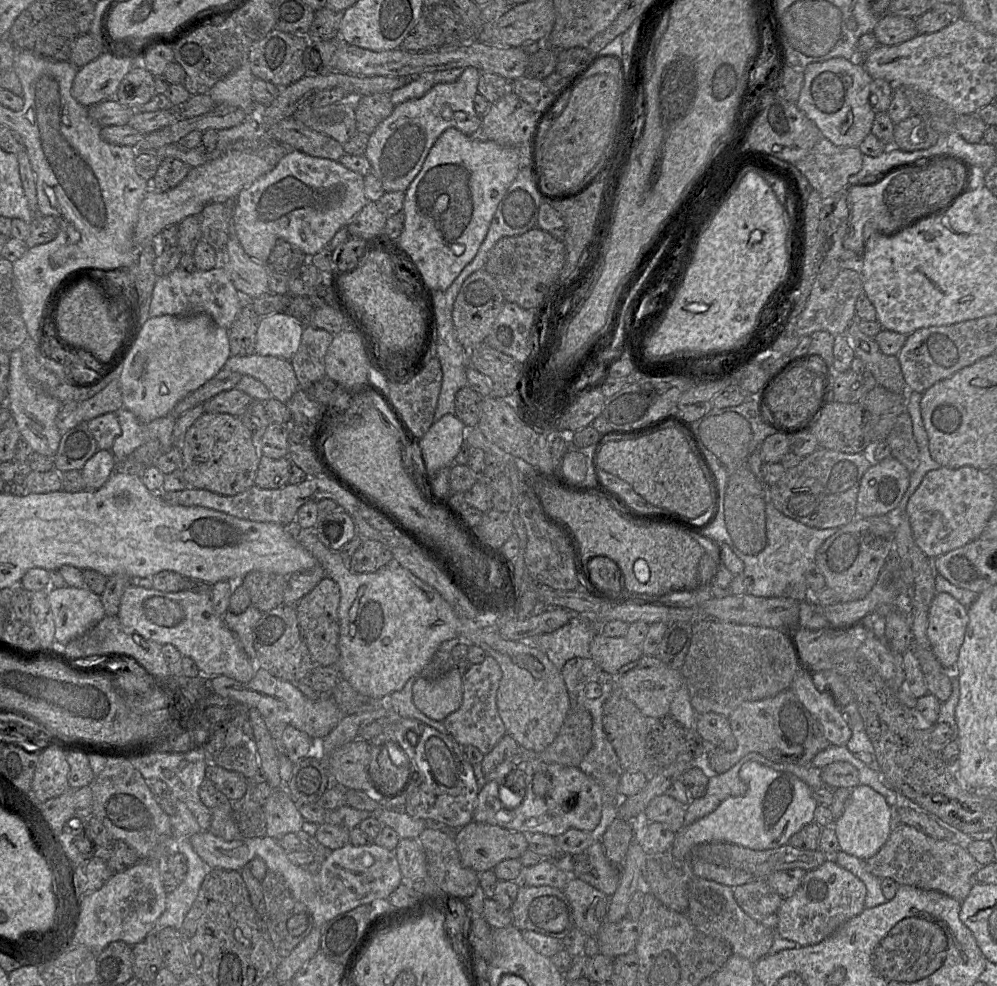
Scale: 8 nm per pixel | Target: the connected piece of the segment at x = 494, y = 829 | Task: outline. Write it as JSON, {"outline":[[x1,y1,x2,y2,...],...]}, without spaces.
{"outline":[[475,821,457,830,455,842,462,864,477,873,493,870,503,860,520,858,528,849,524,833]]}

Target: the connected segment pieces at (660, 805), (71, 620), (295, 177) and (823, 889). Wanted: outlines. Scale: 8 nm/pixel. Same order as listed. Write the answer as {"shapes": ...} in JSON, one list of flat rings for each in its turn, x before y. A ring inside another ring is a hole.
{"shapes":[[[665,793,653,798,643,814,648,823,659,822,677,833,684,827,685,813,686,806]],[[50,588,47,597,54,618,54,638,63,645,88,632,106,616,100,595,89,589]],[[289,149,271,171,239,192,233,210,233,225,245,253,265,265,279,239,295,245,308,257,313,256,368,202,364,193,364,176,349,170,339,161]],[[832,859,806,871,795,893,785,898,778,910,776,935,799,946,817,944,832,935,842,924,865,909,866,886,850,871]]]}

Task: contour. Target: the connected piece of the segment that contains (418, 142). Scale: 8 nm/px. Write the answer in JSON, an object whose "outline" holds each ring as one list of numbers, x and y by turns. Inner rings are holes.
{"outline":[[474,67,464,68,455,82,435,84,423,97,395,106,392,114,369,135,364,155,385,192,407,190,430,149,446,129,456,128,467,136,479,135,482,117,474,109,474,98,478,94,480,75]]}

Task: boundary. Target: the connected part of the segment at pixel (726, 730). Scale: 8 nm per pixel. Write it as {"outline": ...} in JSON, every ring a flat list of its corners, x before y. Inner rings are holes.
{"outline":[[709,712,696,714,695,729,704,742,725,751,733,751,737,747,728,717]]}

